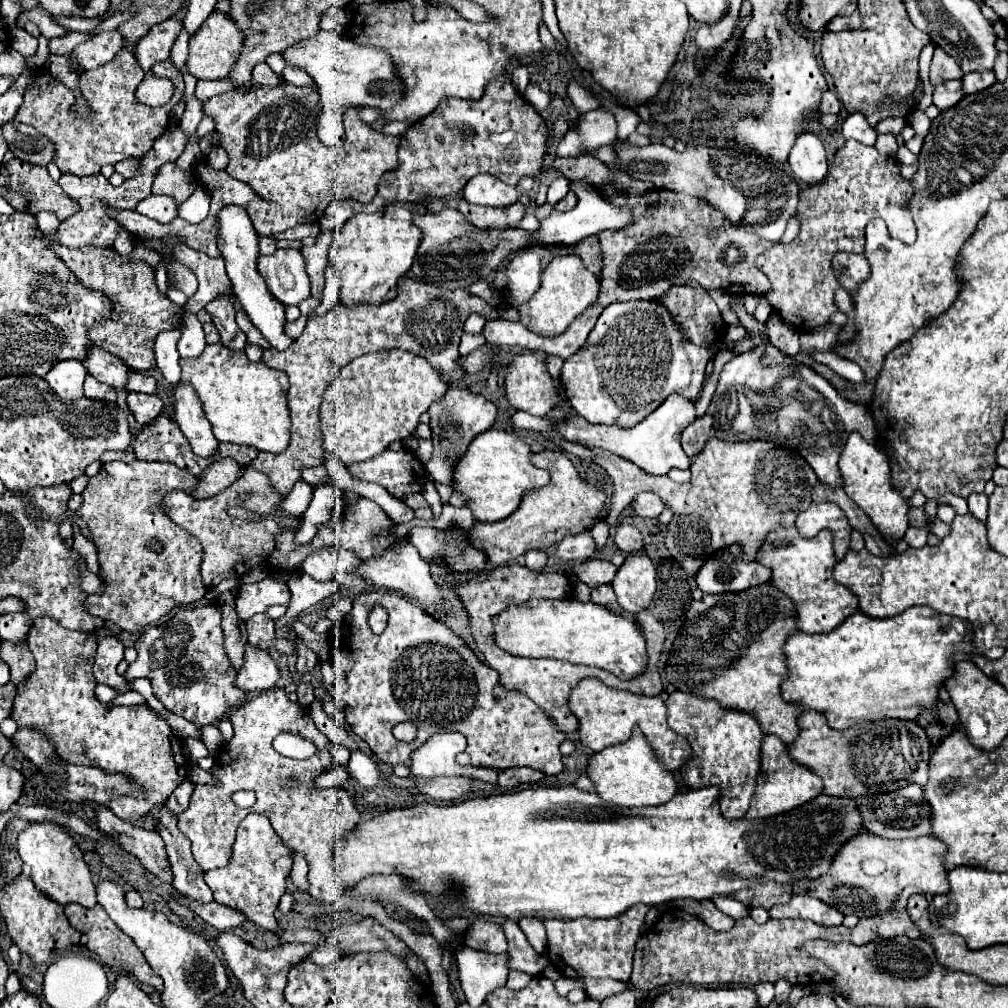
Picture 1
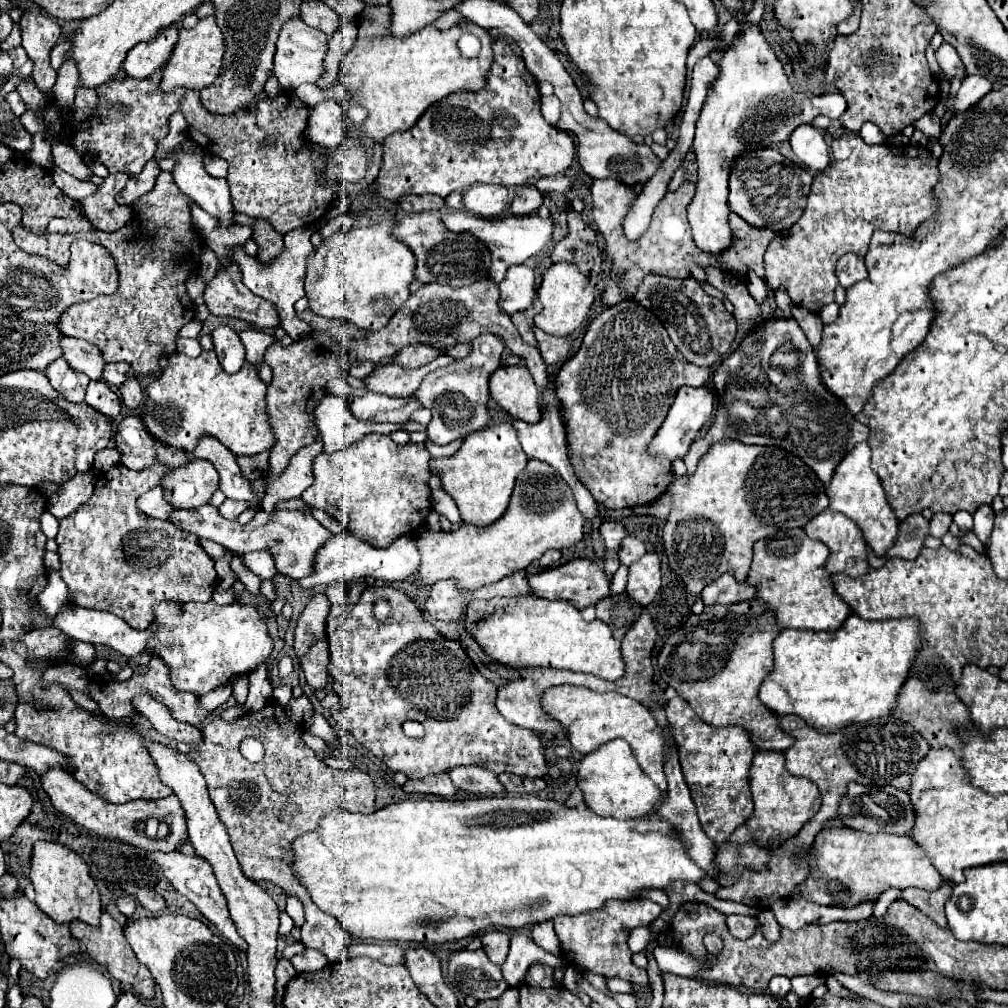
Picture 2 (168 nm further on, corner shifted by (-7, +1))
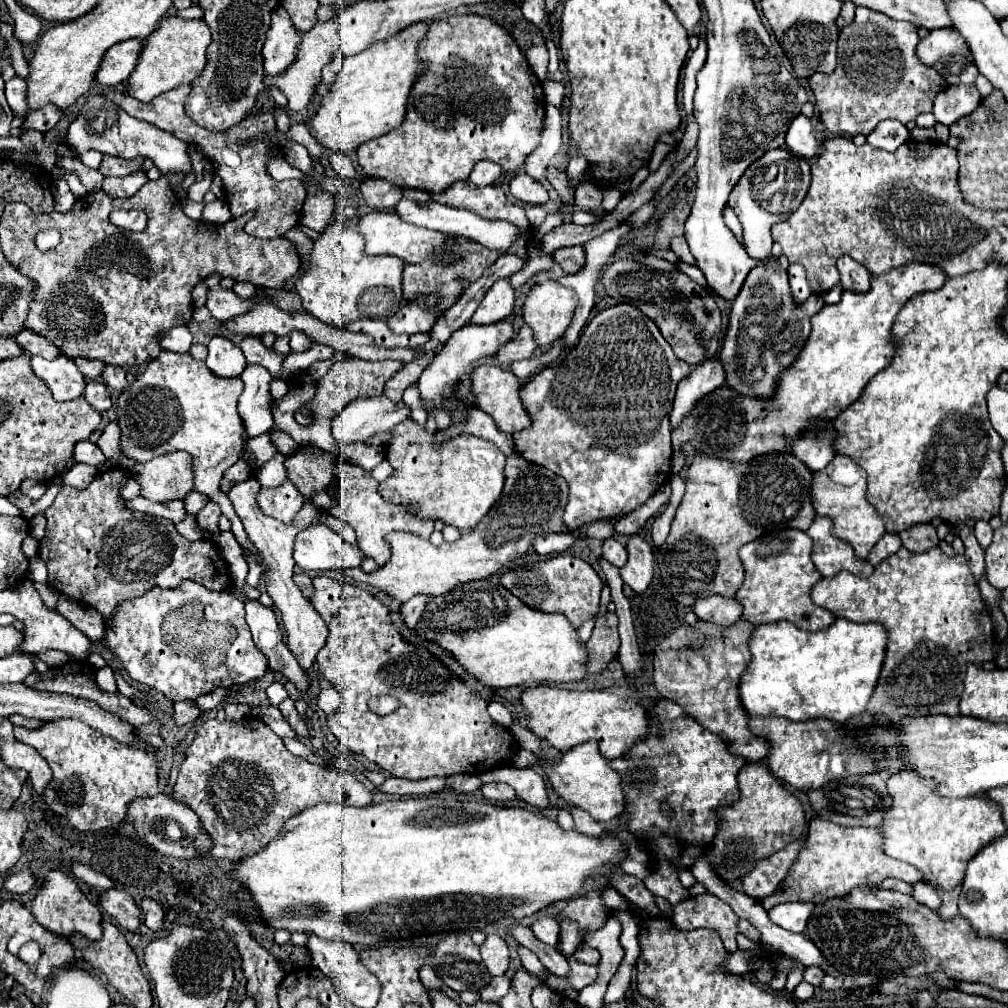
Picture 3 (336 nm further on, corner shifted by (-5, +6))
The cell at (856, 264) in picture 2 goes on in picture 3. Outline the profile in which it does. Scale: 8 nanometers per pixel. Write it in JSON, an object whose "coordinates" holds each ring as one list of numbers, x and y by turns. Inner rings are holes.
{"coordinates":[[841,256,837,260,837,268,841,272,841,284,845,290,851,290,855,294,865,294,871,288,871,276,851,256]]}

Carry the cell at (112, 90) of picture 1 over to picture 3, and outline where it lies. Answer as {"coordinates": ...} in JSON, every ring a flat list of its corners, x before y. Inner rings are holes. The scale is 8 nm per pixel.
{"coordinates":[[103,156,101,162,101,174,103,176,127,176,131,172,137,172,143,164,143,158,135,158,135,160,125,160,125,158,117,158,117,156]]}

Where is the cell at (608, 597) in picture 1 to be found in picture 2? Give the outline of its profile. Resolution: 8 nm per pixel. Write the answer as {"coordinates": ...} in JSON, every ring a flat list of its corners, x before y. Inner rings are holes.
{"coordinates":[[625,593,621,595,609,595,601,601,597,601,597,617,607,623,617,639,623,639,623,635,629,631,629,627,637,621,643,607,633,603]]}

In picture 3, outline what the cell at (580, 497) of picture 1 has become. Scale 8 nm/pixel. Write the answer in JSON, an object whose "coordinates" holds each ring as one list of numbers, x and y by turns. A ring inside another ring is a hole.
{"coordinates":[[511,454,505,466,503,494,477,528,463,532,457,542,445,542,439,548,409,532,389,532,385,540,391,548,391,560,371,574,355,568,351,570,351,578,399,602,407,602,417,594,439,596,459,584,489,578,533,548,533,538,541,534,541,530,567,530,561,522,567,496,567,482,561,476]]}

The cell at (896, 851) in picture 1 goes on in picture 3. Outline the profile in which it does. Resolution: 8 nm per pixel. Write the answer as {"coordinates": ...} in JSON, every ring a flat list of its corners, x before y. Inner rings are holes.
{"coordinates":[[813,816,809,822,807,838,803,848,799,850,797,860,793,862,787,878,779,884,779,888,763,898,763,908,771,910,781,902,823,902,827,898,845,896,851,888,863,884,879,884,885,878,899,878,905,882,921,882,923,874,905,862,895,858,887,858,883,854,883,838,877,828,845,828,835,826,819,816]]}

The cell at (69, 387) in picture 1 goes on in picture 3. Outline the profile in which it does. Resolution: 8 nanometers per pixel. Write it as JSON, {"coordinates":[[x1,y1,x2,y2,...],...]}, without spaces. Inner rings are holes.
{"coordinates":[[39,356,31,358,31,368,37,378,41,378,51,390,53,398,59,402,79,398,85,388,85,378,77,370,75,362,67,356,59,356,55,360,45,360]]}

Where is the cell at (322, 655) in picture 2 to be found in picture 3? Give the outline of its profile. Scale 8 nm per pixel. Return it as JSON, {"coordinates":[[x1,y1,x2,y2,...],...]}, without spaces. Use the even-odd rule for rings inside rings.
{"coordinates":[[249,478,249,480,239,482,237,486,233,486,231,494,227,494,227,496,233,502,235,514,243,522,247,538,257,548,257,554,259,554,261,562,267,566,267,570,263,572,265,590,271,596,273,606,281,612,281,622,283,622,281,626,283,626,283,632,287,634,287,642,285,644,293,652,293,656,297,658,297,662,301,664,301,668,309,670,313,666,313,662,315,662,317,652,323,648,323,644,327,640,327,626,321,620,321,616,315,612,315,608,309,604,309,600,303,598,301,590,293,582,293,568,295,568,293,540,295,540,295,536,297,536,299,530,307,528,313,520,317,520,317,516,321,514,321,510,315,508,311,500,305,500,303,502,303,510,299,510,299,518,295,518,295,522,291,522,291,526,287,526,285,522,279,522,277,518,265,516,259,510,257,500,255,500,257,492,259,492,259,482,255,478]]}

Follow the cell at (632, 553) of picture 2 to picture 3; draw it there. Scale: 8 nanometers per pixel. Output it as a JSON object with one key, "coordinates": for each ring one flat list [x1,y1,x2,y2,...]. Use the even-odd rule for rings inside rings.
{"coordinates":[[607,538,603,542,603,554,601,554,603,560,607,560,609,564,621,568,625,562,627,562,627,550,621,542,617,542,615,538]]}

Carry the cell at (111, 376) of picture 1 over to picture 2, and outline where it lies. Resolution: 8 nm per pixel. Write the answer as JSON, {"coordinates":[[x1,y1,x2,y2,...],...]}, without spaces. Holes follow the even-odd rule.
{"coordinates":[[65,337,63,359,75,369,85,373,89,379,101,379,101,371,105,369,105,359,101,359,101,349,93,347,93,343,85,343,83,339]]}

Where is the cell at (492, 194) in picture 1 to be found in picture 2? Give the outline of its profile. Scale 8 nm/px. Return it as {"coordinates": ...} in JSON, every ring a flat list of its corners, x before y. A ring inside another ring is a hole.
{"coordinates":[[473,185,463,193,463,203,475,215,501,215,509,203,509,191,503,185]]}

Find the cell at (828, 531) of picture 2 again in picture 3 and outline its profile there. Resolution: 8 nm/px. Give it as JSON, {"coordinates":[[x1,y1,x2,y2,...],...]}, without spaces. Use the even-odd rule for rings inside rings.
{"coordinates":[[817,516,811,524,811,528,807,530,807,534,813,540,811,560,813,560,815,568,819,570,819,574,823,578,833,578,835,572,847,570,859,578,871,576,873,566,867,560,859,560,847,542,833,538,831,524,833,522,829,518]]}

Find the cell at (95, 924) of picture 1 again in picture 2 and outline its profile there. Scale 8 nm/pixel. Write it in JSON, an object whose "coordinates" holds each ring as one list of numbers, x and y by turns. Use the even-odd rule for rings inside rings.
{"coordinates":[[103,911,101,923,99,923,97,927,89,927,87,923,81,923,81,921,73,921,73,923,69,923,69,927,71,927,71,935,81,941,83,949,85,949,99,965,103,965,117,981,135,985,135,993,139,993,139,995,143,995,143,997,153,997,155,979,149,975,149,969,147,969,145,965,137,963,137,957,133,955,133,949,129,947,125,935,123,935,123,927,121,927,107,911]]}

